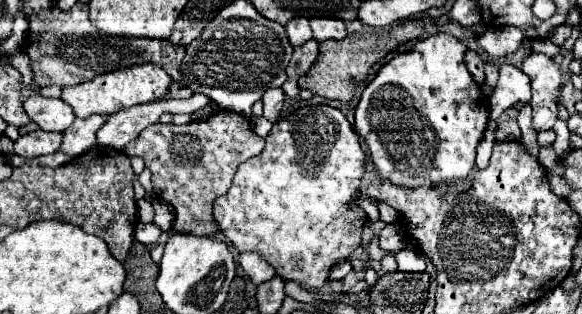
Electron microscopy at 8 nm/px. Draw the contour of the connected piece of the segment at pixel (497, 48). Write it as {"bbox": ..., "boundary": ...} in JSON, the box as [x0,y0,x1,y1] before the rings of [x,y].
{"bbox":[474,26,524,86],"boundary":[[[502,26],[496,30],[486,30],[478,36],[474,36],[476,42],[480,44],[480,48],[484,48],[484,52],[488,54],[488,60],[485,65],[485,77],[490,86],[494,86],[498,80],[498,60],[502,56],[508,56],[512,52],[516,52],[522,46],[524,40],[524,32],[520,28],[514,26]]]}

